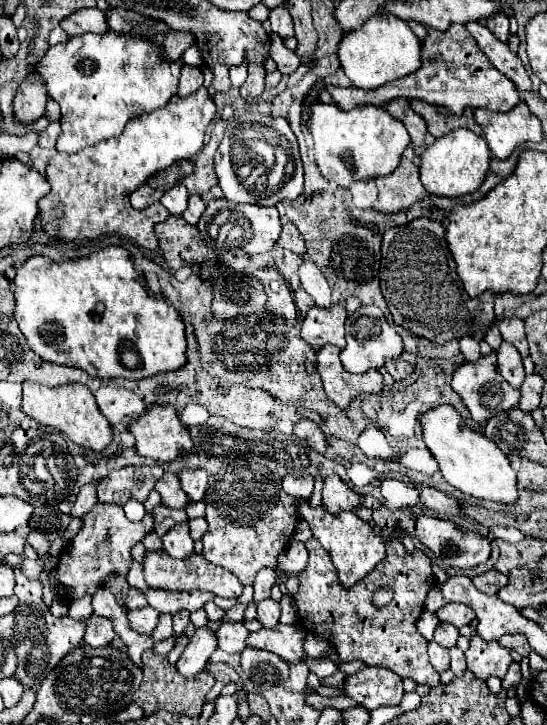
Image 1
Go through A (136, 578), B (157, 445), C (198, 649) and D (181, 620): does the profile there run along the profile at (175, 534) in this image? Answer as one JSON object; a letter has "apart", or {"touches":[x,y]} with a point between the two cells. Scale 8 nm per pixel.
{"A":"apart","B":"apart","C":"apart","D":"apart"}

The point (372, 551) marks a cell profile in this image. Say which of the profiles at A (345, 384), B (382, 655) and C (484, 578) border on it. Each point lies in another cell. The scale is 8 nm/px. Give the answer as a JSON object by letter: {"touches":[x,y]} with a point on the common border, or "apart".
{"A":"apart","B":{"touches":[337,569]},"C":"apart"}

